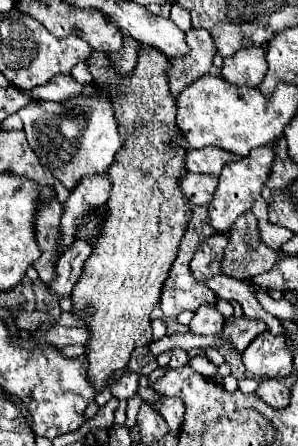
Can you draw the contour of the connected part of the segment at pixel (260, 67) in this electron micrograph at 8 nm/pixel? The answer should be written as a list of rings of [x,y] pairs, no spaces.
[[[256,48],[240,50],[240,54],[224,60],[220,74],[234,86],[256,88],[266,74],[266,52]]]

